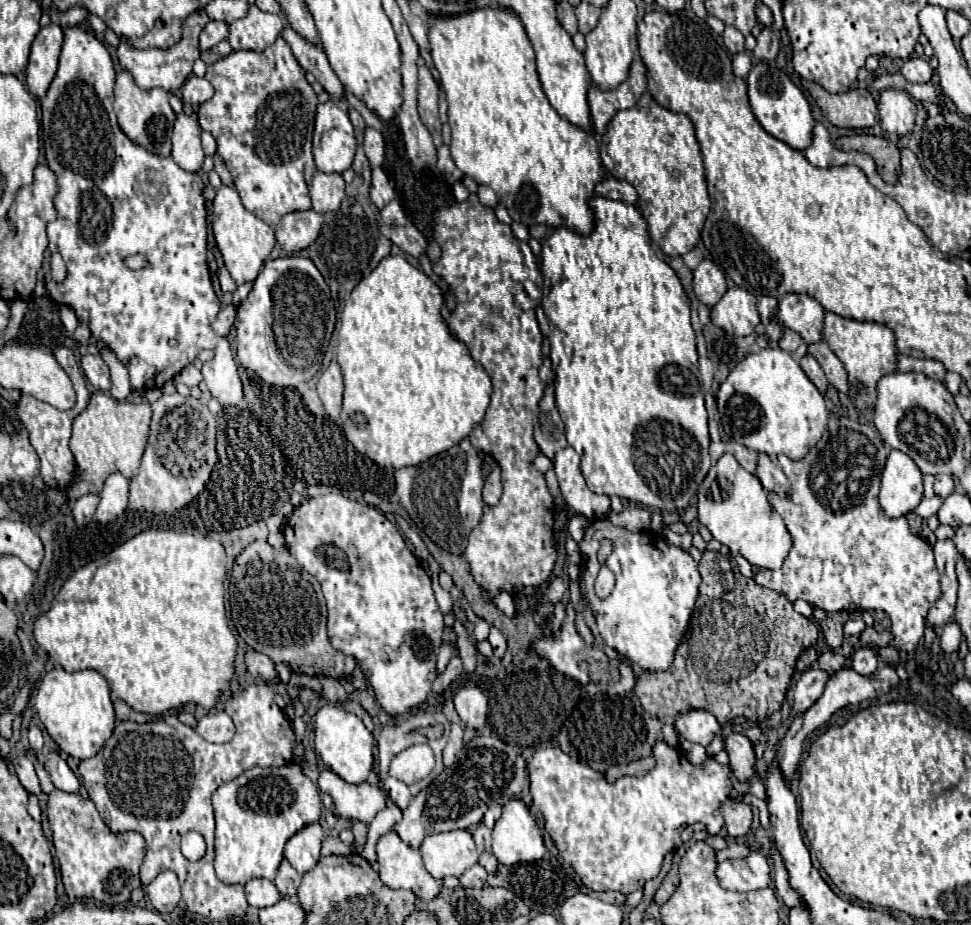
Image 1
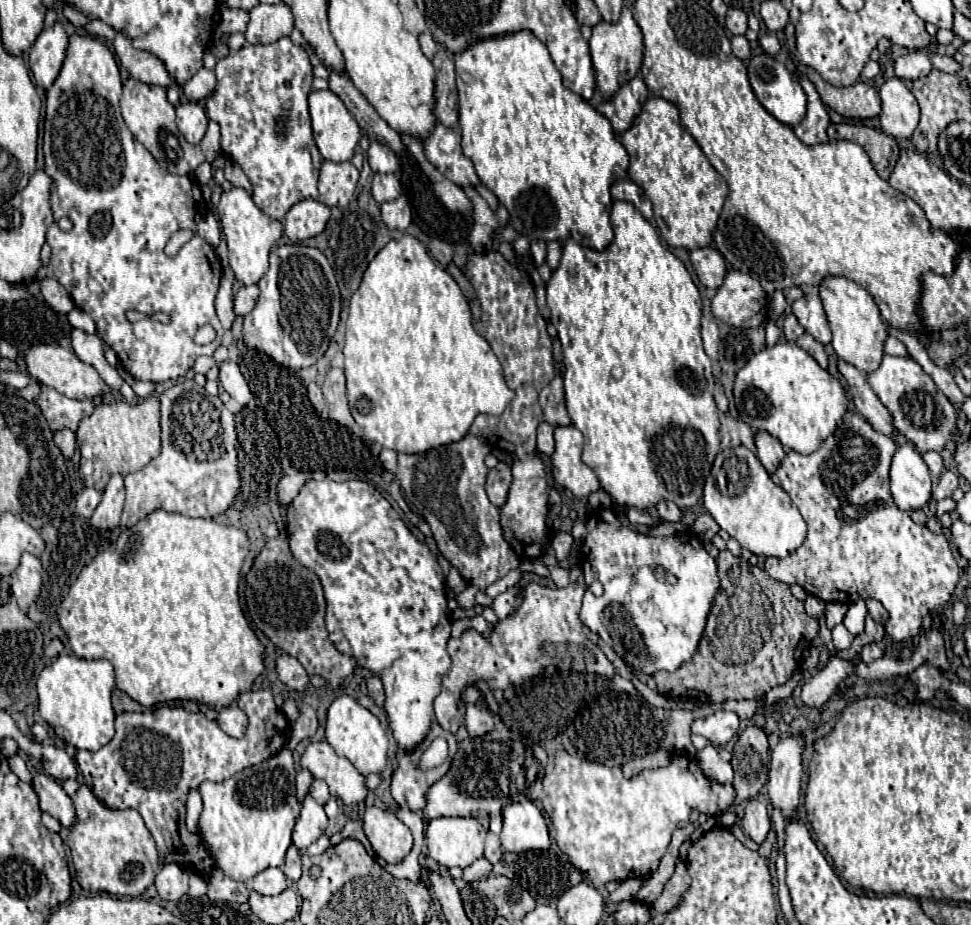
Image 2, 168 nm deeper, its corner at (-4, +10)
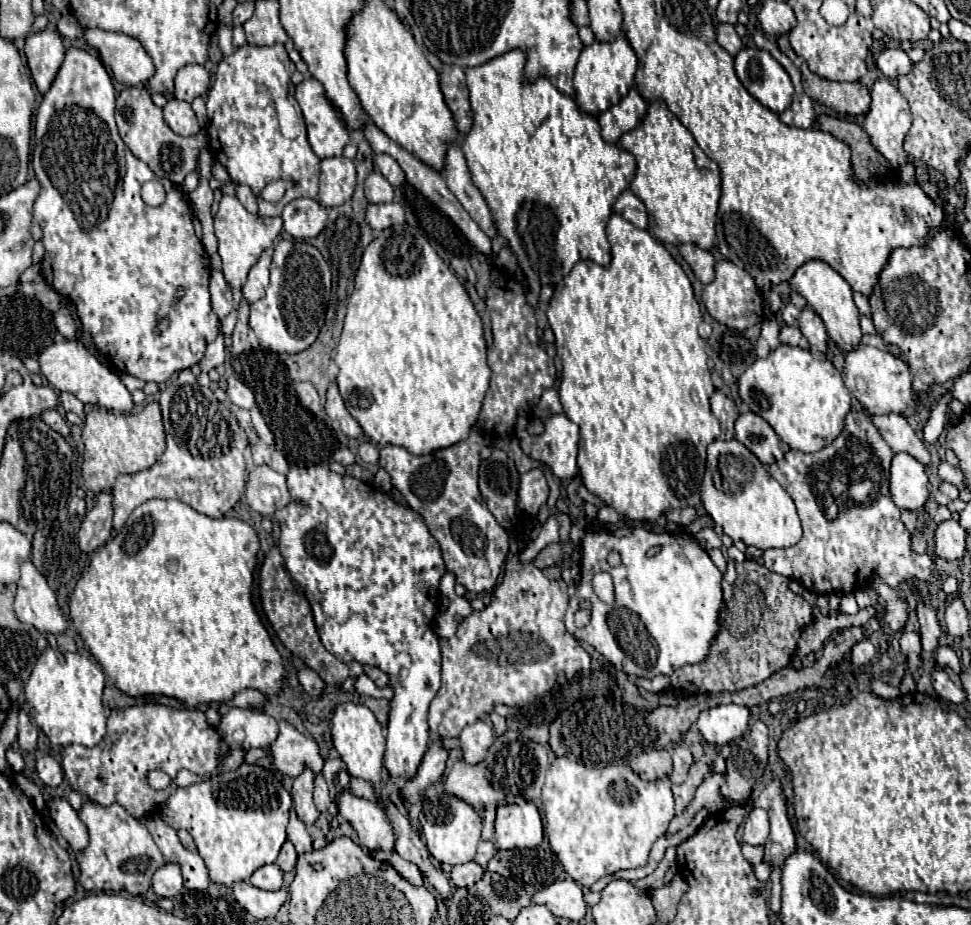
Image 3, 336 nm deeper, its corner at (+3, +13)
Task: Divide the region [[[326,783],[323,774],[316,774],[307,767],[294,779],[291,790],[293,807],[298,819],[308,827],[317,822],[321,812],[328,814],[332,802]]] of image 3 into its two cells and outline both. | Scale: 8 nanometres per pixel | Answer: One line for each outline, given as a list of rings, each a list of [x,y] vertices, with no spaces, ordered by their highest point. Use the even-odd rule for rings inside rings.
[[[303,768],[301,774],[294,779],[291,790],[293,807],[296,809],[298,819],[308,827],[314,825],[321,814],[313,802],[316,775],[311,769]]]
[[[318,773],[315,777],[314,789],[313,789],[313,802],[316,805],[318,812],[327,813],[328,808],[331,806],[330,794],[328,790],[328,784],[326,784],[323,774]]]

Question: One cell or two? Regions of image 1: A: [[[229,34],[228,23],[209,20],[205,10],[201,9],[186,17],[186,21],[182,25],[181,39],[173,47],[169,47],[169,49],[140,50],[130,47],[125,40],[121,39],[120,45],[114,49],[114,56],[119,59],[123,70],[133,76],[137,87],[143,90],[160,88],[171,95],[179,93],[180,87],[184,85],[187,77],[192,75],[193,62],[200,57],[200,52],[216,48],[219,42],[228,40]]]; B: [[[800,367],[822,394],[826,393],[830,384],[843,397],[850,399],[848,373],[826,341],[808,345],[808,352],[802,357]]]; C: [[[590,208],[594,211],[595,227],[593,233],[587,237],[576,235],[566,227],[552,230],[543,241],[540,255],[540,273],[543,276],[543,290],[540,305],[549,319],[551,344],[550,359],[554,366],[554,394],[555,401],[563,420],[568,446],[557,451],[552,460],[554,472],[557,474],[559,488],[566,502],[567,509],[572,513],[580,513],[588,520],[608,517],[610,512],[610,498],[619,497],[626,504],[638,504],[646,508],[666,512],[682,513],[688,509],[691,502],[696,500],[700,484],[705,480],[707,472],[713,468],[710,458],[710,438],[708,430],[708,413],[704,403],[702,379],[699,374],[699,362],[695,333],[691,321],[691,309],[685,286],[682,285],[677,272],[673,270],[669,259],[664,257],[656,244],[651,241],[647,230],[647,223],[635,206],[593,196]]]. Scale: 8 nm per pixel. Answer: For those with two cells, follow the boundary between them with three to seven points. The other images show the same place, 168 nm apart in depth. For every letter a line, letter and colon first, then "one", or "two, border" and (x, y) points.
A: two, border (209, 20), (198, 34), (197, 41), (201, 50)
B: two, border (807, 352), (816, 360), (828, 383)
C: two, border (568, 446), (579, 455), (579, 468), (586, 486), (590, 490), (605, 494), (608, 497)

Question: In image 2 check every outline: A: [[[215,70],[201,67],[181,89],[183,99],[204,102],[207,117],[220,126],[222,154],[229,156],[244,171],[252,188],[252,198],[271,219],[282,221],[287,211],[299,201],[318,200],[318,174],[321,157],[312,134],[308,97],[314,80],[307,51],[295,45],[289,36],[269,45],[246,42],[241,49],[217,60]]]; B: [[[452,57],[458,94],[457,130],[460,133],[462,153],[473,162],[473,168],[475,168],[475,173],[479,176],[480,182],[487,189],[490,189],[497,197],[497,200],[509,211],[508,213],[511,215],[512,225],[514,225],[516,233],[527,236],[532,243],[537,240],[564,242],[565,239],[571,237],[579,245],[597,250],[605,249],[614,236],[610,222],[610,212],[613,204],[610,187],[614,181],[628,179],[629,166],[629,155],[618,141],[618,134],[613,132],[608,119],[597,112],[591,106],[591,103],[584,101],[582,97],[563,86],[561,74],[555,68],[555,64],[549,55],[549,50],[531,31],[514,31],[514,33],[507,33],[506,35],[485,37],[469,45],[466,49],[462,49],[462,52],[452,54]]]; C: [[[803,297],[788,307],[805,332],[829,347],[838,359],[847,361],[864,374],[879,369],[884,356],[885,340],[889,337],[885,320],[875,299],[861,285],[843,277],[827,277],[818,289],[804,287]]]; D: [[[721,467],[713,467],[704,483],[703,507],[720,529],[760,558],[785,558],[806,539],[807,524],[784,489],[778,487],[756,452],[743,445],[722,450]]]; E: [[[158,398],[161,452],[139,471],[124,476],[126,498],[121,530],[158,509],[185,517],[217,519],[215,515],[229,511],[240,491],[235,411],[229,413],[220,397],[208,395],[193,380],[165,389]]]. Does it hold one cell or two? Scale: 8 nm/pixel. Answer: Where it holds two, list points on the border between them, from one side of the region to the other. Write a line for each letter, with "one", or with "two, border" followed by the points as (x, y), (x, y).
A: two, border (214, 71), (216, 84), (204, 101)
B: one
C: two, border (817, 289), (831, 333), (830, 344)
D: one
E: one

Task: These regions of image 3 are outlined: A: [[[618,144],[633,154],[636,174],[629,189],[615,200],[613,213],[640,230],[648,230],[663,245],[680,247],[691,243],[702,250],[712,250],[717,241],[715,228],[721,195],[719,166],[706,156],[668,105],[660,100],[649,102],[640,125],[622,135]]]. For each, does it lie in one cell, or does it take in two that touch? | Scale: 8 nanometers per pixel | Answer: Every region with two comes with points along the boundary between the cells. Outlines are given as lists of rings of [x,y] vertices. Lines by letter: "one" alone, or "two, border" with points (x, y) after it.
A: two, border (628, 189), (643, 203), (648, 216), (648, 229)

